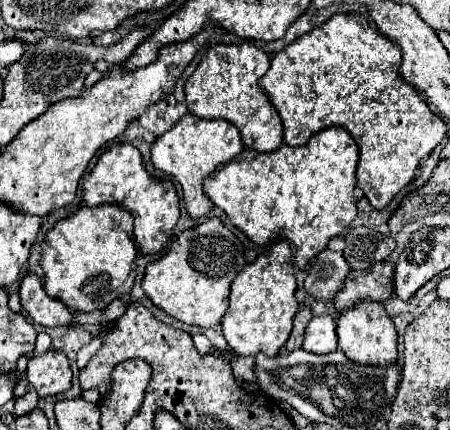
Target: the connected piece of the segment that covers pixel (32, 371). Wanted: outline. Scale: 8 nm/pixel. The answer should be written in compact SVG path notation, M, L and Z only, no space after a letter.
M49 350L31 358L25 374L29 384L37 390L39 398L65 394L71 388L69 360L61 350Z

